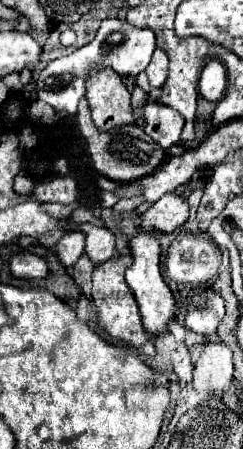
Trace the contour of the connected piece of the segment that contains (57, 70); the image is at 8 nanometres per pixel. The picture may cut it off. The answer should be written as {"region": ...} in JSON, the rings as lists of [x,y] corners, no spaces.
{"region":[[[106,18],[106,20],[102,20],[96,38],[90,44],[82,46],[80,50],[76,50],[68,56],[52,60],[42,68],[42,72],[36,80],[38,98],[44,100],[46,104],[50,104],[60,114],[74,114],[78,100],[84,96],[84,80],[90,70],[94,70],[96,66],[102,66],[102,68],[110,66],[118,74],[138,76],[148,66],[154,48],[156,48],[156,40],[154,40],[154,32],[150,32],[150,28],[136,28],[128,20]]]}

